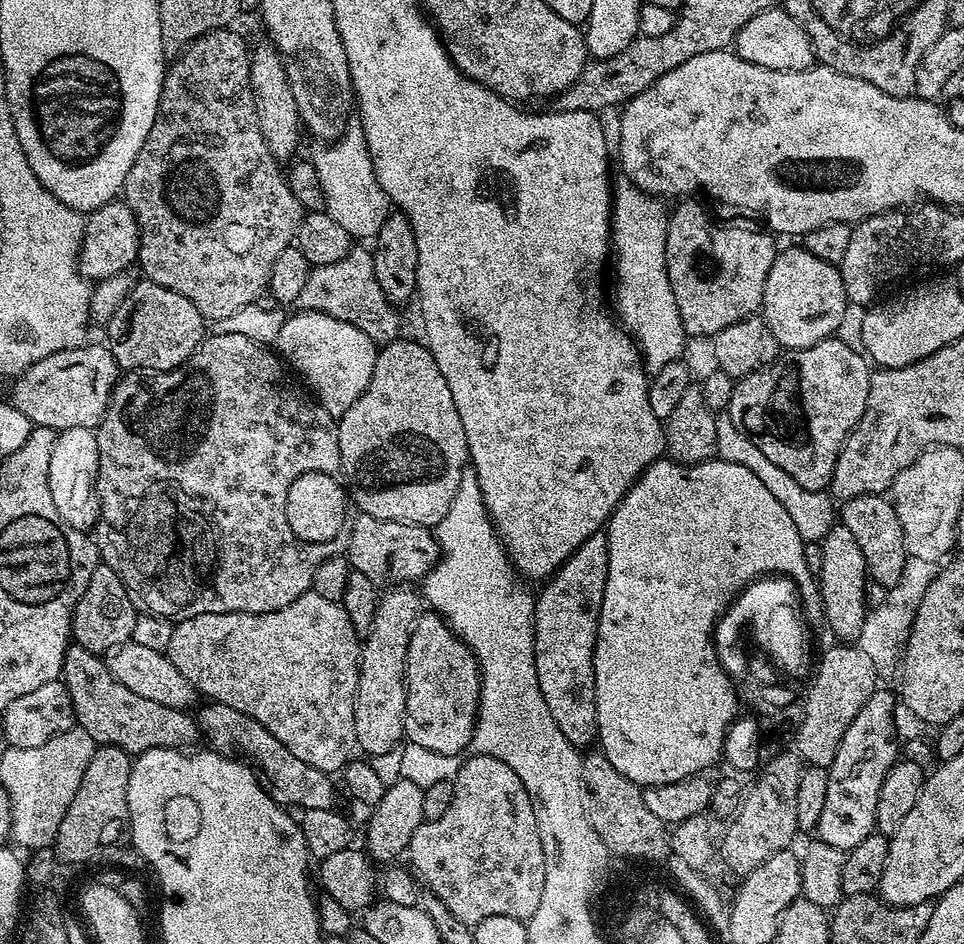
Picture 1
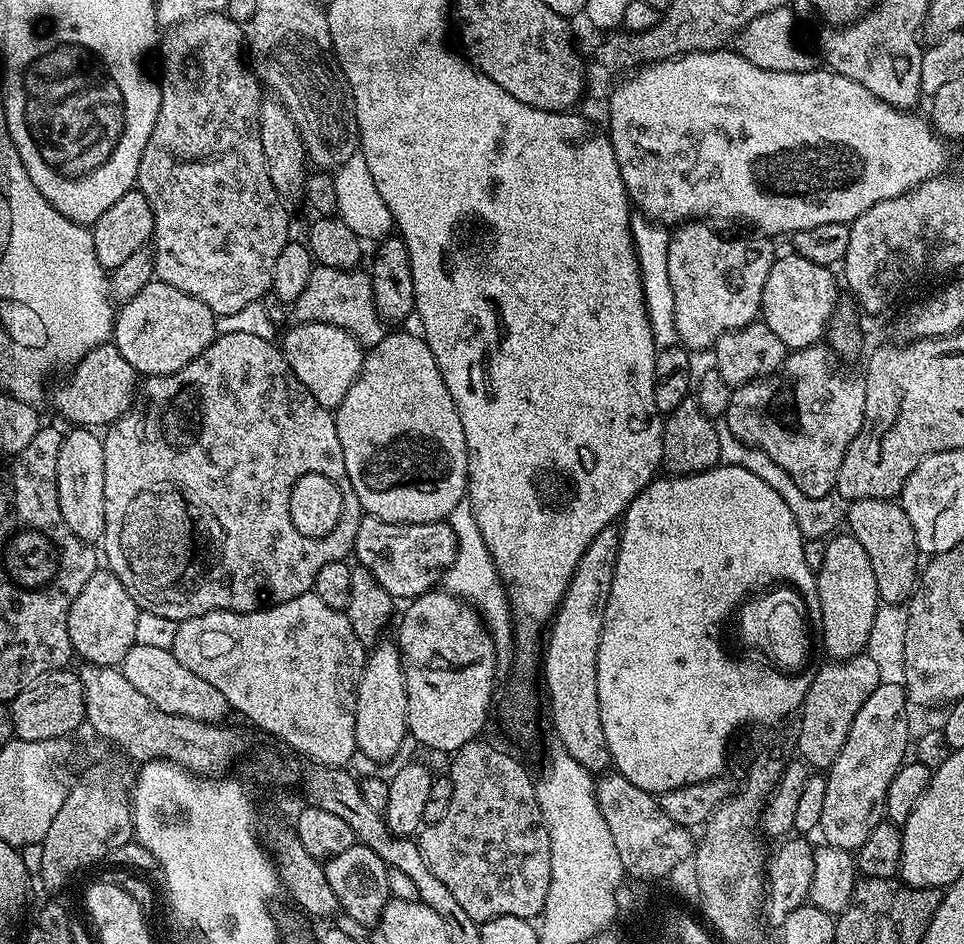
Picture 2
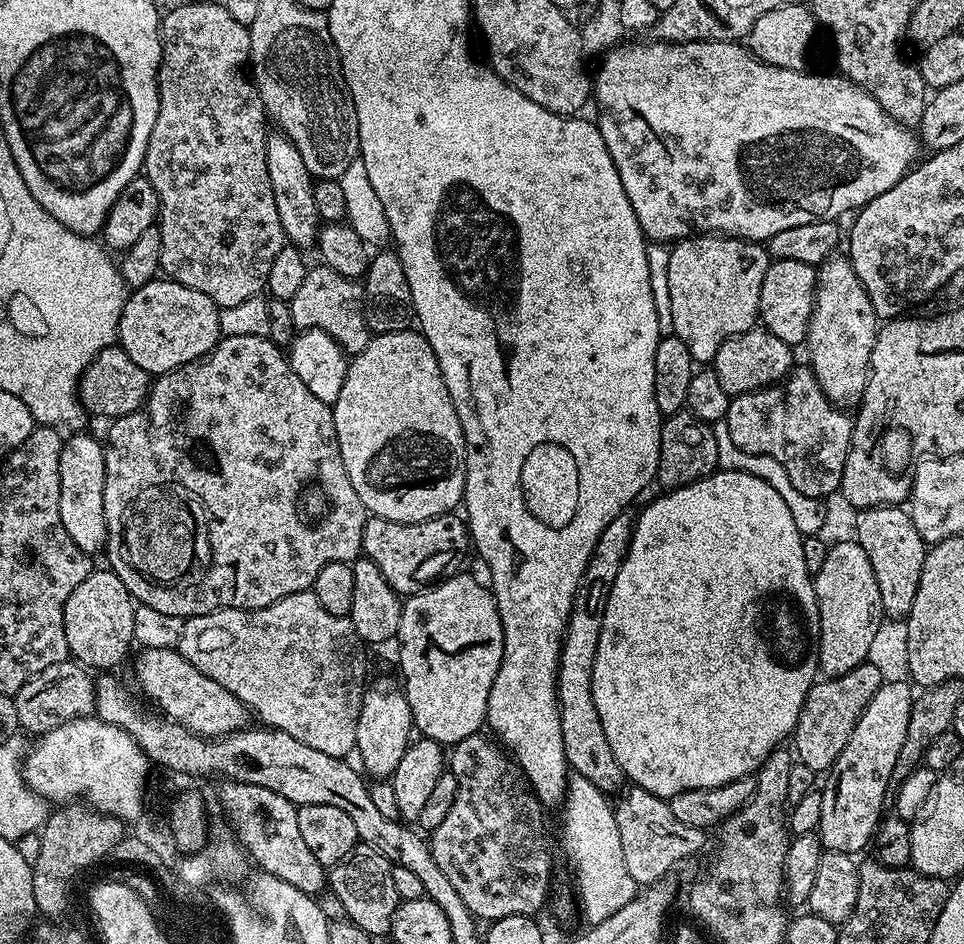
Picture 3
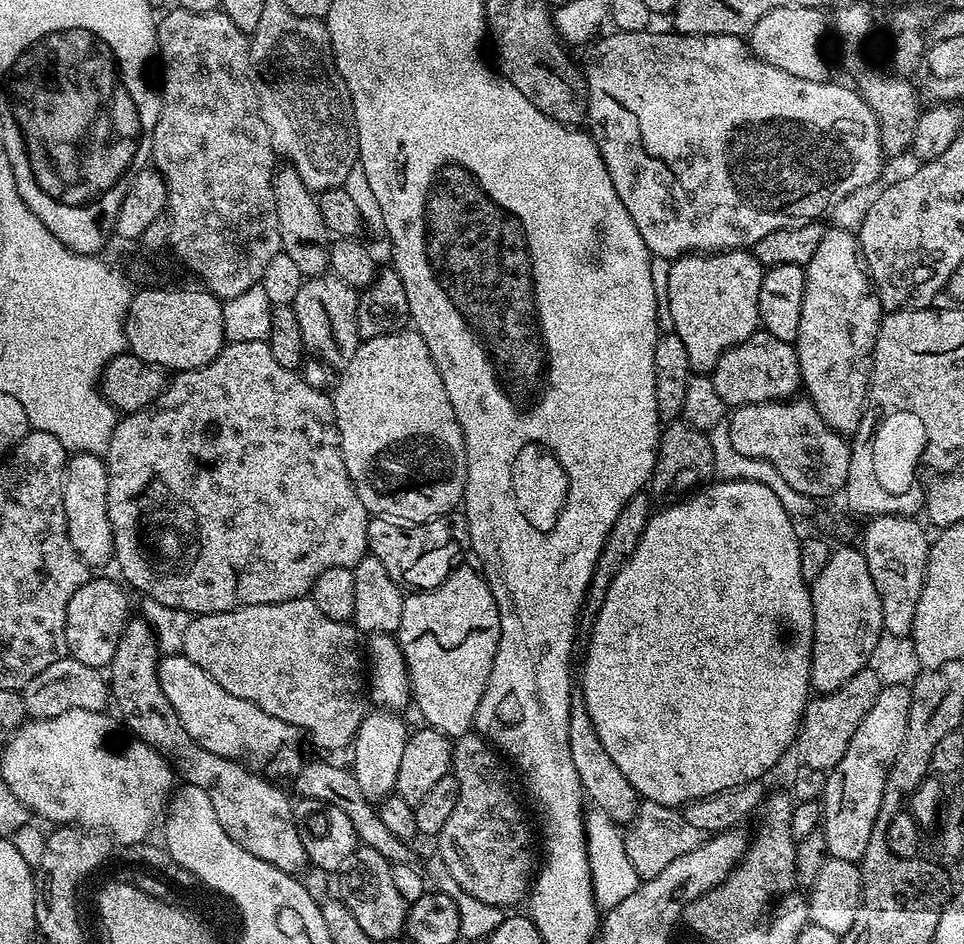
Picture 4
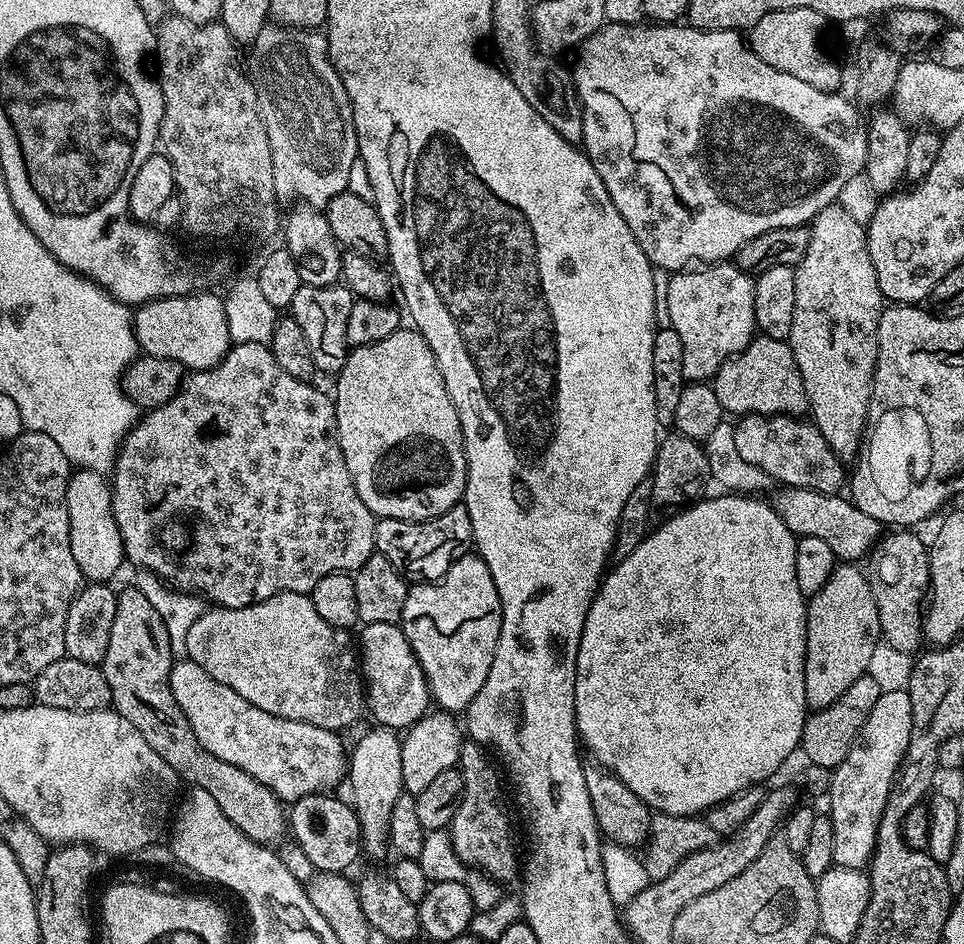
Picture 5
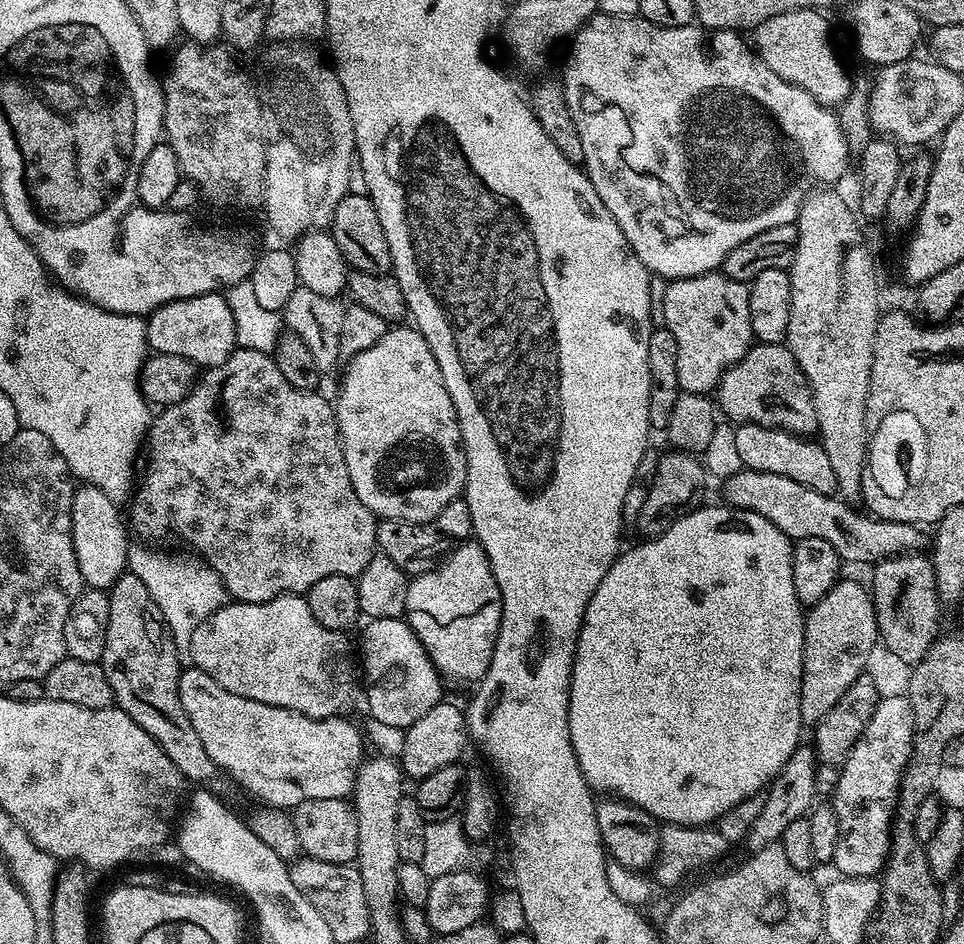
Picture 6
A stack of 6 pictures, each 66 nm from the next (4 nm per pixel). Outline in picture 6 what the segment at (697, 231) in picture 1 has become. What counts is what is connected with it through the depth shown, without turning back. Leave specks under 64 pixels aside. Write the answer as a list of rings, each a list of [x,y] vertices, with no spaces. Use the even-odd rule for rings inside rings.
[[[723,271],[705,272],[702,276],[691,276],[681,280],[669,280],[663,285],[664,297],[659,297],[658,308],[664,311],[663,327],[674,334],[678,342],[678,382],[681,392],[711,393],[719,384],[722,374],[737,364],[748,353],[754,343],[750,326],[749,285],[743,280],[735,280]]]

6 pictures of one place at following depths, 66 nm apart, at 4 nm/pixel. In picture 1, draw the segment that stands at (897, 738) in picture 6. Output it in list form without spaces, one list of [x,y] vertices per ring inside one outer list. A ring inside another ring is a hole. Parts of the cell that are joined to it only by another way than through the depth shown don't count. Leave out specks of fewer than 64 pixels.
[[[878,690],[874,694],[870,694],[866,706],[862,706],[862,710],[858,710],[858,718],[854,718],[854,722],[850,722],[850,726],[846,729],[846,734],[842,734],[842,742],[838,742],[838,754],[834,754],[834,762],[827,768],[830,787],[826,790],[826,806],[822,806],[822,818],[816,823],[814,832],[819,840],[830,842],[830,846],[838,846],[838,850],[842,850],[845,854],[854,846],[858,846],[858,842],[863,842],[871,832],[877,831],[876,810],[878,808],[878,790],[882,790],[882,781],[885,780],[888,771],[896,765],[897,759],[902,752],[901,741],[899,739],[896,741],[896,724],[892,721],[896,716],[896,704],[898,708],[898,700],[893,693],[892,696],[890,693],[884,692],[884,690]]]

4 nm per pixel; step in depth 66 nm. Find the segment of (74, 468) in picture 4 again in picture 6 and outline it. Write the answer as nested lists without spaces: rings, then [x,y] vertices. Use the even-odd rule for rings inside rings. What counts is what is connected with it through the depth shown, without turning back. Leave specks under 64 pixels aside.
[[[93,484],[77,487],[72,494],[72,541],[78,558],[78,570],[85,585],[92,590],[111,589],[112,583],[128,567],[129,529],[120,517],[117,501],[106,498]]]

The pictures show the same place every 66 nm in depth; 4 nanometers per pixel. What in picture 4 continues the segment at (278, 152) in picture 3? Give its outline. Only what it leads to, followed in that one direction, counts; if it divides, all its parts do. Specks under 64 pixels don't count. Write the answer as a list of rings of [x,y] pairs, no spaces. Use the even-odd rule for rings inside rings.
[[[290,166],[277,167],[272,185],[276,195],[276,209],[278,210],[278,230],[280,231],[280,247],[283,252],[298,265],[298,270],[306,278],[323,276],[329,271],[328,249],[330,247],[330,233],[326,222],[322,218],[320,201],[317,193],[298,178],[298,174]]]

